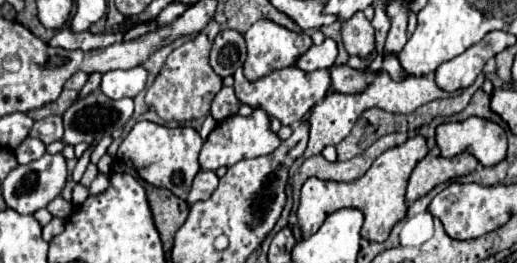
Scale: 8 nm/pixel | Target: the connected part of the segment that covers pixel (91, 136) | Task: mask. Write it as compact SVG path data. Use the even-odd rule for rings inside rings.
M93 92L77 102L73 102L65 114L65 144L79 142L99 142L105 134L125 126L133 114L133 100L121 98L111 100L103 92Z

